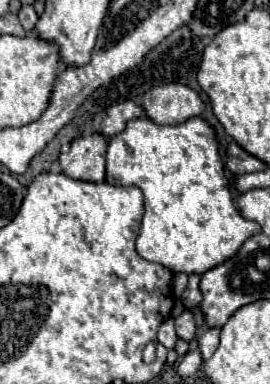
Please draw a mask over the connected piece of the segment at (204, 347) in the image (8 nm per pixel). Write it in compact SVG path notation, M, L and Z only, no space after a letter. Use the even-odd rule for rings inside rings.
M209 328L199 340L199 350L203 354L203 360L209 360L217 350L217 346L219 346L219 328Z

